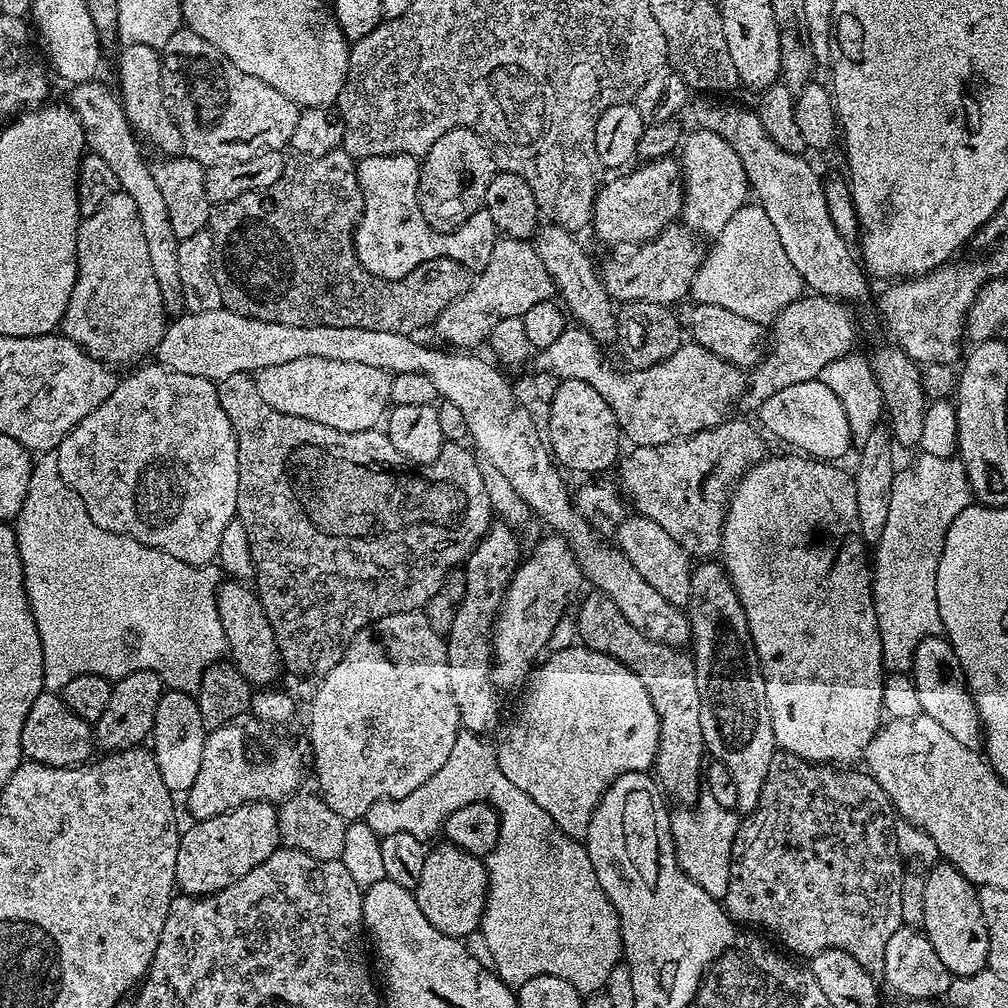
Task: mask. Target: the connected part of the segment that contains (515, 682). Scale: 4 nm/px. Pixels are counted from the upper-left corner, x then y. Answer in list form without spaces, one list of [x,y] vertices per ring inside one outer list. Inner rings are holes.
[[[548,534],[527,560],[528,557],[513,572],[490,633],[493,662],[491,681],[500,690],[520,690],[525,687],[534,665],[541,659],[540,651],[549,647],[551,634],[565,615],[564,607],[567,606],[572,591],[582,584],[582,573],[576,563],[576,555],[563,536]]]

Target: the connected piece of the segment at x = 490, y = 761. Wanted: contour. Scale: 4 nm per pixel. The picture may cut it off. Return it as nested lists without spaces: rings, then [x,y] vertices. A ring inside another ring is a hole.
[[[459,732],[454,750],[450,750],[450,758],[446,758],[434,778],[426,778],[418,790],[410,790],[410,794],[402,798],[379,800],[370,806],[366,817],[370,830],[380,838],[401,832],[424,838],[435,832],[437,835],[438,817],[443,818],[454,809],[470,806],[474,802],[490,805],[500,815],[500,833],[496,847],[486,857],[488,887],[478,936],[484,939],[491,967],[509,986],[525,984],[530,982],[530,978],[553,976],[566,978],[566,982],[570,982],[582,994],[599,993],[610,978],[611,970],[622,960],[618,914],[602,890],[598,874],[594,874],[587,847],[579,839],[561,834],[550,814],[546,814],[546,810],[542,810],[542,806],[538,806],[530,794],[522,794],[522,790],[518,790],[518,786],[514,786],[514,782],[502,774],[495,747],[484,740],[487,739],[475,732]]]

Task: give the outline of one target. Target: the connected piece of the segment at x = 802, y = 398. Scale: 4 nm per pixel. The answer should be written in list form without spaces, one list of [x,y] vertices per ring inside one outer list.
[[[807,380],[798,382],[794,386],[786,386],[770,398],[761,402],[758,409],[758,418],[761,425],[772,423],[773,437],[781,436],[793,444],[793,449],[807,454],[817,460],[836,462],[853,447],[850,426],[846,418],[846,410],[842,410],[842,402],[830,386],[826,386],[823,380]]]

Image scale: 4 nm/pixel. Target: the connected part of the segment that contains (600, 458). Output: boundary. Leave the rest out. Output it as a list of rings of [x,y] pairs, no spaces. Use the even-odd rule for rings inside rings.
[[[561,380],[558,394],[547,405],[546,443],[559,467],[572,472],[604,472],[621,455],[622,433],[610,402],[590,386],[590,382]],[[620,452],[620,453],[619,453]],[[617,455],[617,456],[616,456]]]

